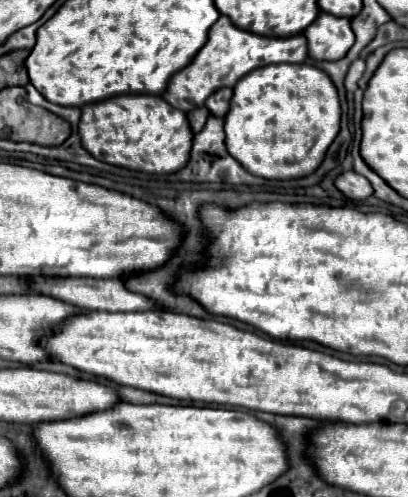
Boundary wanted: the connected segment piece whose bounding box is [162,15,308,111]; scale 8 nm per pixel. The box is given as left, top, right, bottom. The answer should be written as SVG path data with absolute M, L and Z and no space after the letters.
M220 15L218 21L208 31L206 45L196 53L192 63L174 73L168 81L168 87L164 91L164 99L178 107L180 111L192 111L194 107L202 107L204 101L220 87L234 87L240 77L244 77L248 71L272 63L302 63L308 57L306 49L306 37L304 35L292 35L292 37L264 37L256 35L244 29L238 29L232 25L232 21L226 15Z

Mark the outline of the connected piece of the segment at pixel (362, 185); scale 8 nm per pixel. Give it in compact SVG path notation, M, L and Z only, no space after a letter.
M346 171L342 175L336 177L334 185L348 197L348 199L366 199L372 195L372 185L362 177L358 175L356 171Z

